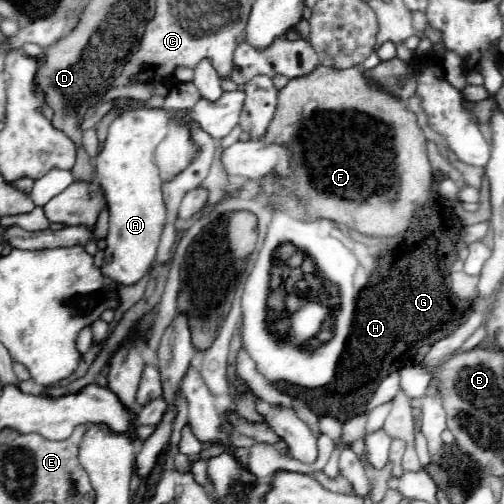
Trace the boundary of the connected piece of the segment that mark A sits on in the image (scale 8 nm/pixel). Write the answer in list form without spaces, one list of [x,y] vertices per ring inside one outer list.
[[[243,91],[223,93],[217,101],[199,99],[193,109],[131,109],[121,113],[107,131],[103,149],[95,155],[95,173],[109,205],[109,233],[101,271],[119,285],[137,283],[155,263],[159,237],[167,209],[161,187],[197,157],[199,147],[191,137],[191,125],[199,125],[215,139],[223,139],[237,123],[243,109]]]

